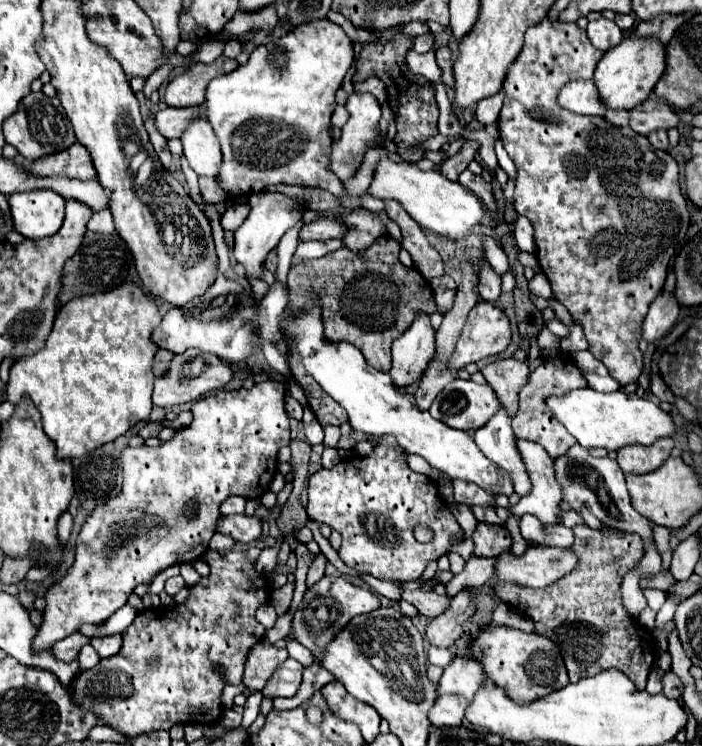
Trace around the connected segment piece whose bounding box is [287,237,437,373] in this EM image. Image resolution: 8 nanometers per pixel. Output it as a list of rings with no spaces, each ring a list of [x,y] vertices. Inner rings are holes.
[[[381,237],[377,239],[369,249],[363,253],[353,253],[349,249],[337,249],[321,259],[313,259],[307,263],[293,265],[289,271],[289,289],[291,289],[291,305],[303,309],[307,301],[313,301],[321,307],[321,317],[323,317],[323,335],[331,341],[349,341],[353,343],[365,357],[365,361],[387,373],[391,369],[391,343],[397,339],[409,325],[415,321],[419,313],[435,313],[435,299],[431,287],[425,283],[421,273],[415,267],[405,267],[399,261],[399,251],[401,245],[393,241],[391,237]]]

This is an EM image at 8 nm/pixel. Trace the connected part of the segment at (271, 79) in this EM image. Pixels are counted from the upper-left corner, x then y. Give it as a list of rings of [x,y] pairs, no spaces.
[[[315,19],[295,27],[273,43],[255,47],[245,65],[239,65],[229,75],[215,77],[209,83],[205,107],[223,151],[223,165],[217,183],[229,197],[259,193],[263,187],[277,183],[319,187],[337,197],[343,195],[341,181],[327,173],[327,161],[331,159],[327,157],[327,153],[331,153],[329,119],[335,109],[335,93],[341,87],[353,57],[355,51],[347,33],[329,19]]]

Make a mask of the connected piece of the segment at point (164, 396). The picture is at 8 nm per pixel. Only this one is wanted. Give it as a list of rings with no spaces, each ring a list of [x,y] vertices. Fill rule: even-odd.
[[[189,349],[173,357],[165,377],[154,380],[153,405],[169,407],[177,403],[193,403],[203,395],[207,395],[209,391],[223,389],[231,379],[233,379],[233,369],[227,361],[219,361],[219,357],[213,357],[211,353],[203,353],[199,349]]]

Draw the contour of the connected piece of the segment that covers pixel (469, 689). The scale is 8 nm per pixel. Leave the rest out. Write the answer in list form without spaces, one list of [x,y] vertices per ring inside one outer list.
[[[457,655],[443,671],[443,677],[439,681],[439,695],[463,695],[471,701],[475,691],[481,687],[485,679],[485,671],[469,655]]]

